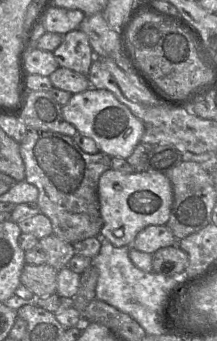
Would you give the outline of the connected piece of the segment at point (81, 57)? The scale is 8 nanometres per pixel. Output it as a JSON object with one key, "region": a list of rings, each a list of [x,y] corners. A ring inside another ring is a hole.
{"region":[[[76,29],[63,35],[63,41],[52,52],[60,67],[88,76],[96,54],[93,52],[87,35]]]}

